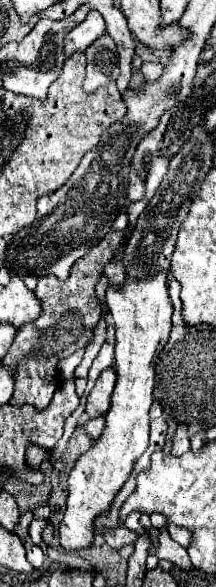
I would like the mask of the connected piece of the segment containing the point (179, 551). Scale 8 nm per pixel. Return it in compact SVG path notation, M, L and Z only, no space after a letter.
M166 527L160 529L160 537L158 537L158 547L156 547L156 557L158 559L166 559L166 561L172 561L176 567L180 567L182 571L190 571L192 569L192 563L188 559L188 551L178 545L176 541L170 539Z

